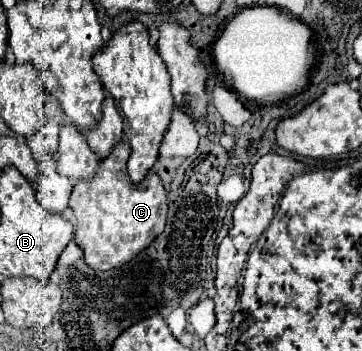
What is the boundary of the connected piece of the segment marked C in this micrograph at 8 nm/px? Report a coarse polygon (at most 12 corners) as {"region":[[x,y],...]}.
{"region":[[128,142],[70,196],[86,264],[116,268],[166,224],[150,170],[134,184]]}

